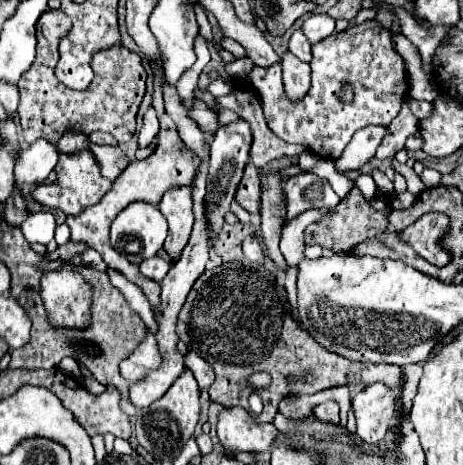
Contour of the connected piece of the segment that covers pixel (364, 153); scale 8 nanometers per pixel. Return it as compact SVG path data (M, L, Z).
M365 127L353 135L351 143L343 151L343 157L335 161L335 167L339 171L351 171L351 169L361 169L369 159L373 159L377 147L381 145L381 139L389 133L389 129L383 127Z

